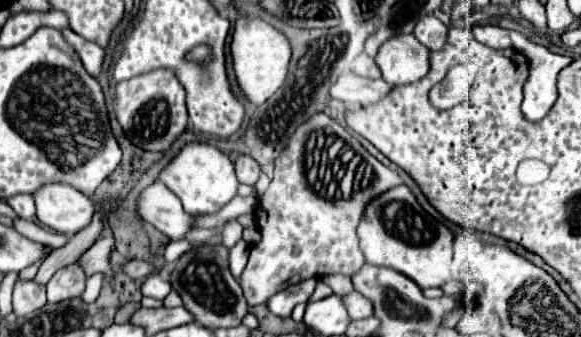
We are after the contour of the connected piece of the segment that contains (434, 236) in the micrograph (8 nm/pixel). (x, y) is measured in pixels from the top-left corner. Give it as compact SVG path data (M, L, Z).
M400 184L400 188L390 188L384 196L376 196L376 200L370 200L356 232L360 238L360 250L368 264L398 270L410 276L422 290L442 286L448 280L446 270L442 274L440 256L452 252L452 232L426 214L404 184Z

